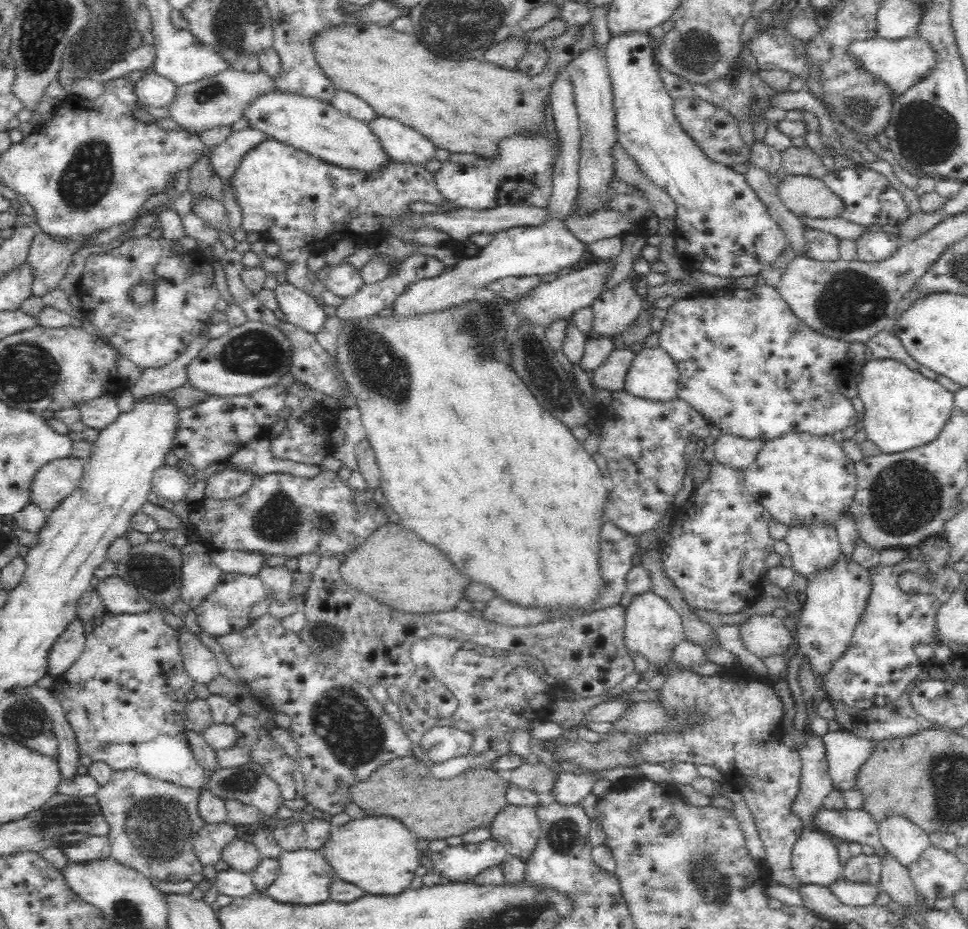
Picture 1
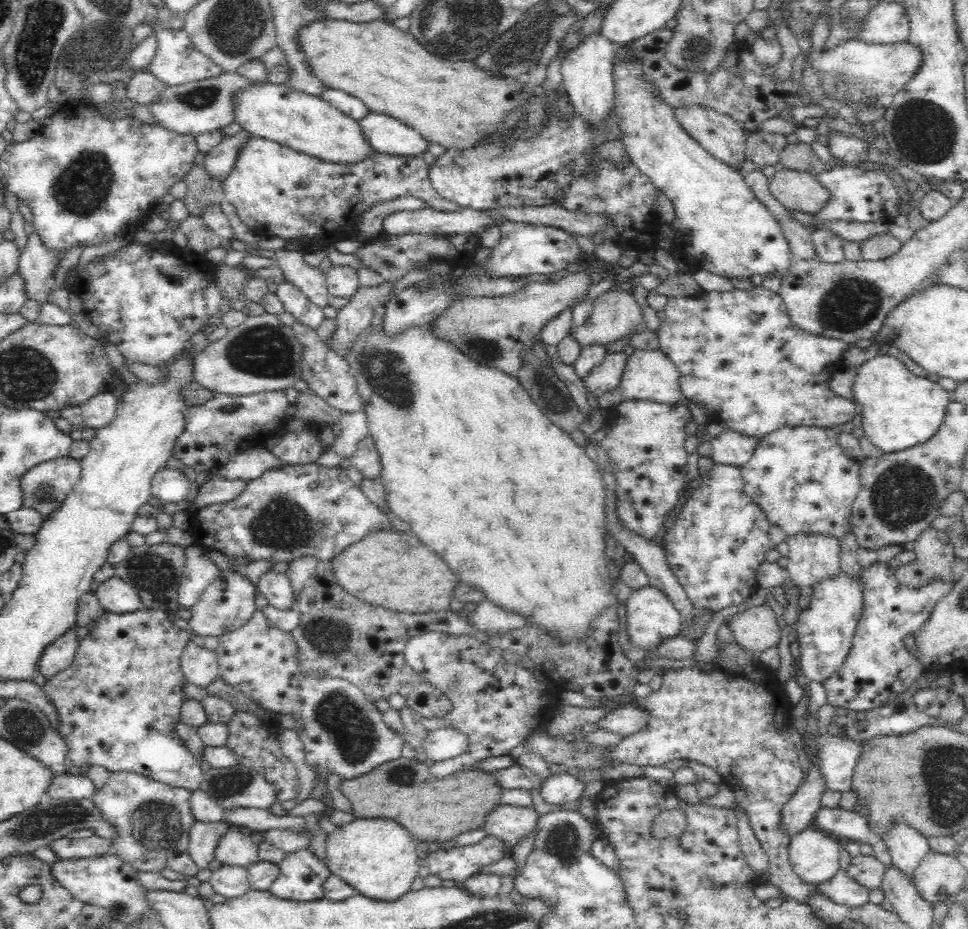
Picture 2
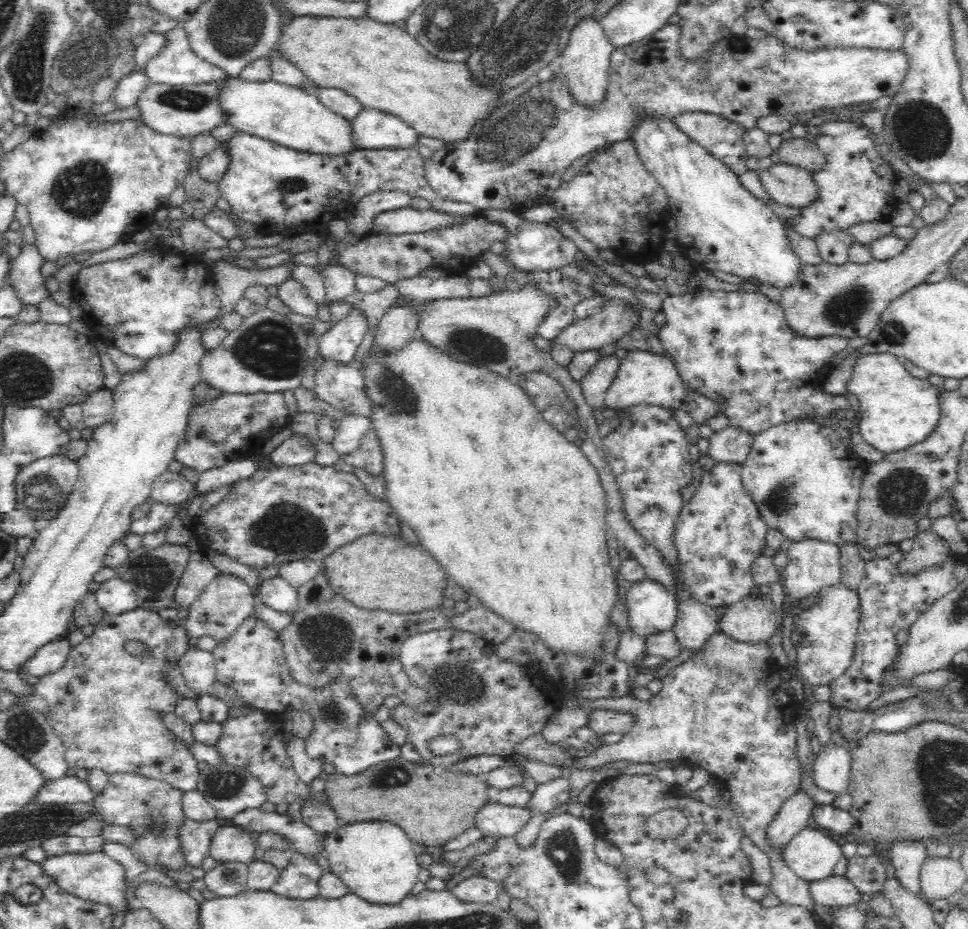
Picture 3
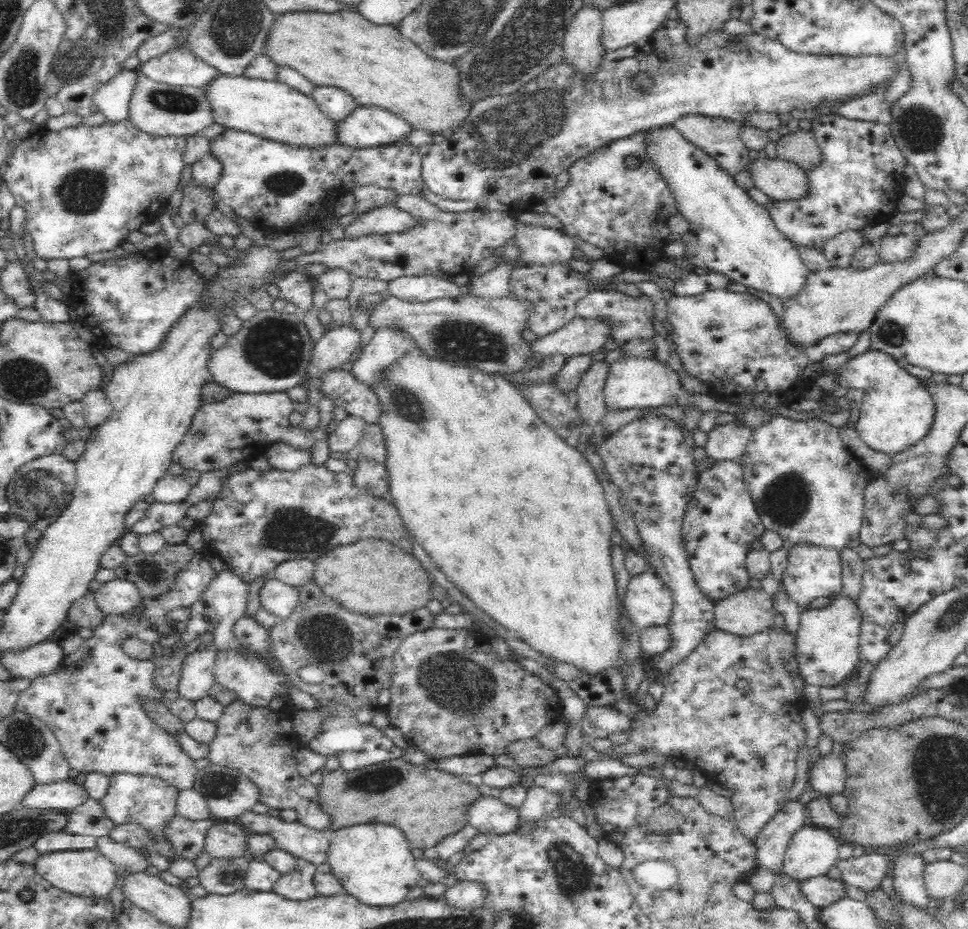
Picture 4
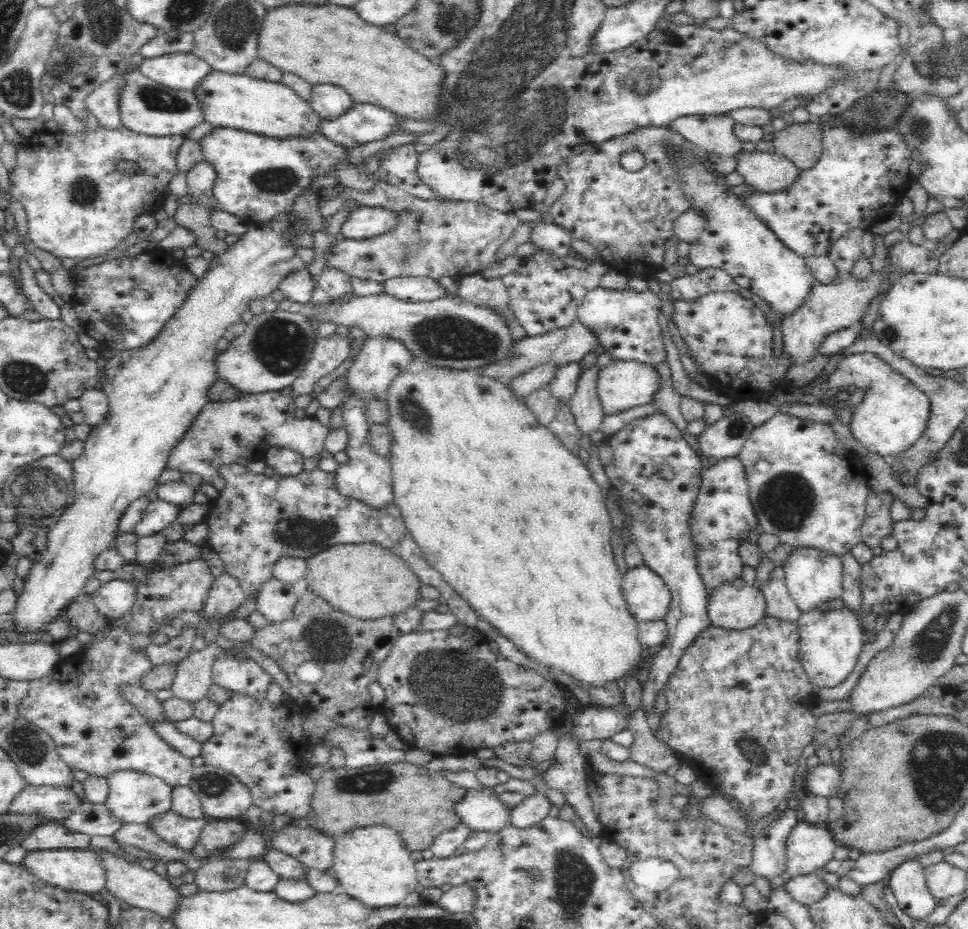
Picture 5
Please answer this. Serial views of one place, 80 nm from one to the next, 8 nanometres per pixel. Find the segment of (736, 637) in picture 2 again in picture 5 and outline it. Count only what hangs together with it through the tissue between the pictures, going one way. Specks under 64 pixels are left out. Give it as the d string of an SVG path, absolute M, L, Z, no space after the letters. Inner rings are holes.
M742 577L734 578L733 582L722 582L708 594L706 613L714 626L744 630L766 616L762 591L756 585L748 585Z

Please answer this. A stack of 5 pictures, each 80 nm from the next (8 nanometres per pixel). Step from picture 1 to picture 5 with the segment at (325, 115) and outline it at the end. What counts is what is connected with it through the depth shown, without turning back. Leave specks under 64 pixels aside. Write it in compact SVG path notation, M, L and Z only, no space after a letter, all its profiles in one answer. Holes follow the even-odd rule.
M210 70L193 90L201 102L205 122L214 128L234 128L266 137L289 138L302 134L318 134L318 127L322 122L321 116L310 107L310 102L298 97L294 90L281 82Z

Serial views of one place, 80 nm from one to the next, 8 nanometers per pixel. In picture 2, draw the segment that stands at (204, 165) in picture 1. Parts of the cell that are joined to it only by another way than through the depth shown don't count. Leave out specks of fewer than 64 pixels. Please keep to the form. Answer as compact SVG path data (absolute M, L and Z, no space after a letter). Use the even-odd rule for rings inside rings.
M193 165L183 182L186 186L183 201L192 216L201 216L204 208L225 200L221 181L208 175L203 166Z

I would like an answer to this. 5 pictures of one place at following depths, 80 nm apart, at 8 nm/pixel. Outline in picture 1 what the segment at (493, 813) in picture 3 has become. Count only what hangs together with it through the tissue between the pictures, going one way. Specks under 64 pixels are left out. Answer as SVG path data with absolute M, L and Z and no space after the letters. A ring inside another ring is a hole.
M510 804L497 815L489 830L493 840L500 842L510 856L522 858L525 869L528 869L529 856L542 835L535 808Z

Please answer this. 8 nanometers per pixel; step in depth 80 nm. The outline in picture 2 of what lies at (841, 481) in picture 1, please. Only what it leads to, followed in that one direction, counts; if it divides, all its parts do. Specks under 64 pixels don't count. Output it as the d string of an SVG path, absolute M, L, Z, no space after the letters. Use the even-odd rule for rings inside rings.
M784 426L781 429L774 430L773 433L766 434L765 437L756 439L756 448L752 457L744 466L741 467L741 475L744 483L744 492L761 507L762 512L766 515L766 519L771 525L778 525L784 530L786 536L795 534L823 534L833 535L838 540L842 535L851 531L850 522L851 510L854 500L861 487L860 480L860 464L858 460L851 459L846 456L846 452L838 443L838 435L832 429L816 429L814 426Z

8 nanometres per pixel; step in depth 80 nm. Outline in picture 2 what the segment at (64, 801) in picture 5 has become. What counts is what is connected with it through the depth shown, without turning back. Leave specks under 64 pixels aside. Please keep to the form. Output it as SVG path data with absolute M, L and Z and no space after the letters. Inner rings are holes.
M66 773L53 778L44 796L50 799L93 799L96 791L87 776Z

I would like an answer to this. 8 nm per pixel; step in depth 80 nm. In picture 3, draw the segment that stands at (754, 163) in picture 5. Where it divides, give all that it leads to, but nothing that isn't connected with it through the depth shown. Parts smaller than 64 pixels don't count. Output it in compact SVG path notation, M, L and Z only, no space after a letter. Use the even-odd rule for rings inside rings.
M780 161L764 170L756 169L756 173L768 196L778 204L802 208L818 198L818 187L808 170Z

